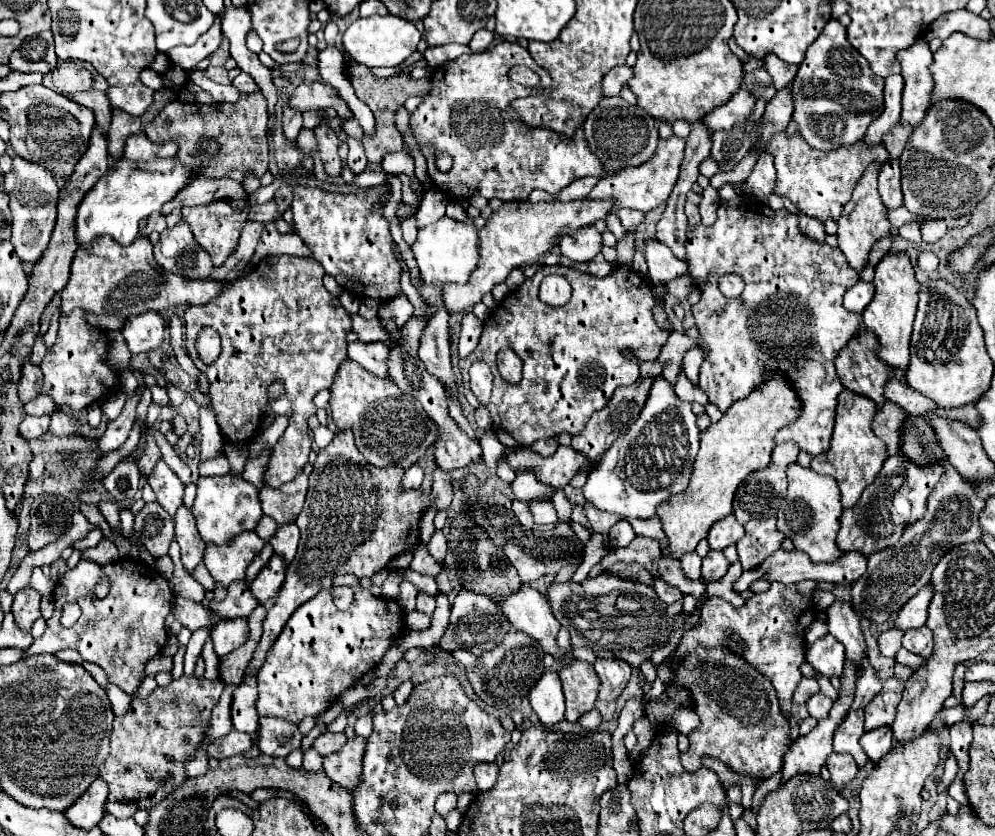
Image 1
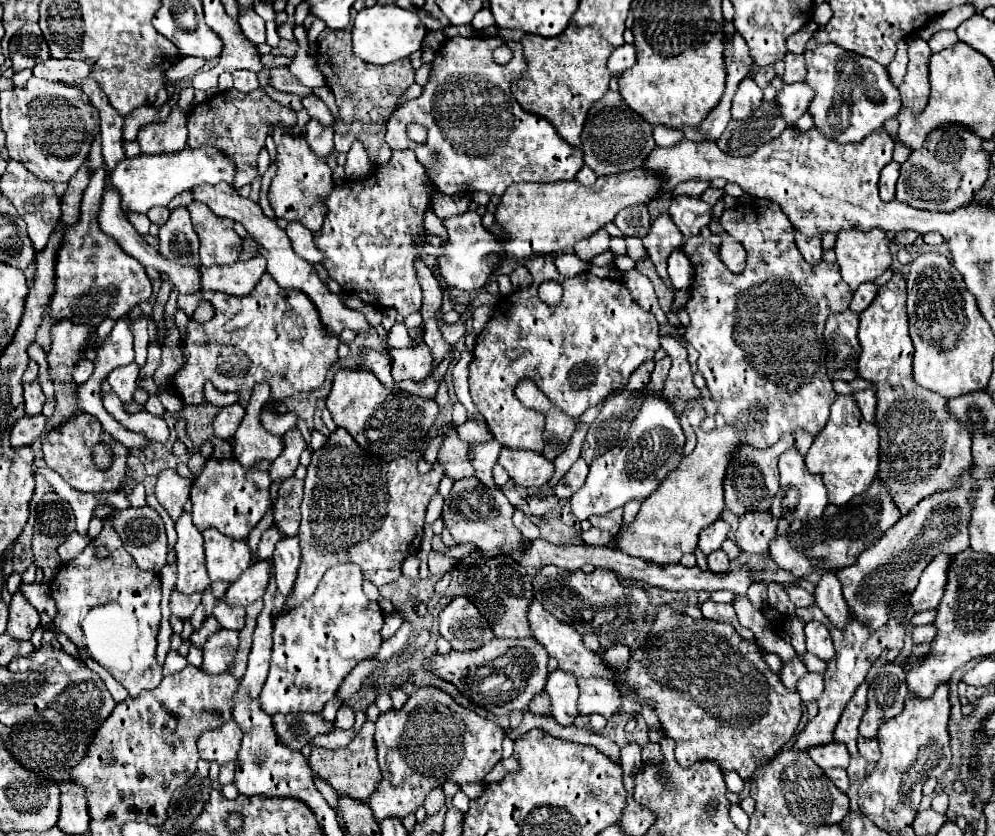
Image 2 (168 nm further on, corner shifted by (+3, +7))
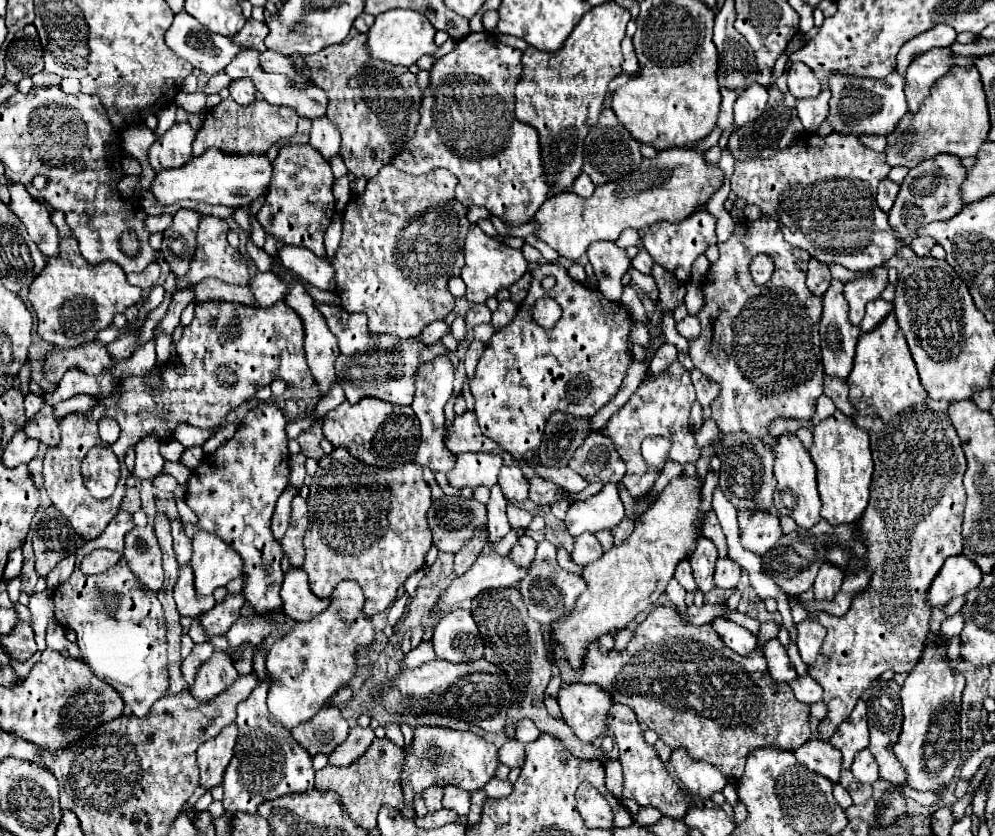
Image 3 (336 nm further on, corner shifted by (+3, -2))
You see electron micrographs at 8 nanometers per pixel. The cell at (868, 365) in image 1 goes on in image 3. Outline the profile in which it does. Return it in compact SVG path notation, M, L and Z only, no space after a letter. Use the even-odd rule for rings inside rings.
M833 279L827 293L823 295L823 317L821 317L821 329L823 329L823 337L821 337L821 357L823 357L823 367L827 377L839 377L839 379L847 379L851 369L853 369L853 357L855 357L855 345L857 345L857 337L861 335L861 327L855 327L849 321L849 309L847 309L847 301L841 295L843 293L843 283L839 279Z

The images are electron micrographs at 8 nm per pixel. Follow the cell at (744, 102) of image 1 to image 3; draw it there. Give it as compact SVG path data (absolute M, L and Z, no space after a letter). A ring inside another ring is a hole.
M759 83L749 85L735 101L735 125L743 127L743 125L755 121L755 117L759 117L759 113L763 113L765 103L767 103L767 89Z

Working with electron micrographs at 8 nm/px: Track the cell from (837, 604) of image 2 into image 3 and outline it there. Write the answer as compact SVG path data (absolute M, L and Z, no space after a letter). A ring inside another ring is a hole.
M821 565L819 575L815 579L813 591L815 591L815 601L831 601L835 593L841 589L843 583L843 573L835 565Z

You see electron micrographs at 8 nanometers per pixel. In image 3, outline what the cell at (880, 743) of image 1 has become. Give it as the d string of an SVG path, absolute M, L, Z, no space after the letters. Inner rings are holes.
M863 749L863 751L859 751L855 755L855 761L851 765L851 771L853 771L855 779L861 781L861 783L873 783L879 777L875 759L873 759L873 755L871 755L869 749Z

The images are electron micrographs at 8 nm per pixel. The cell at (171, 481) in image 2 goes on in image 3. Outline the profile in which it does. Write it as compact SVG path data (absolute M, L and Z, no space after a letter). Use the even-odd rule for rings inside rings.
M171 521L171 535L173 535L173 549L177 555L177 561L179 565L183 565L191 559L191 539L183 533L181 521Z

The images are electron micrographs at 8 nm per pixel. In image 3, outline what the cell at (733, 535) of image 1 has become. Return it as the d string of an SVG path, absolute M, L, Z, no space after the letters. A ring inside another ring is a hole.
M701 535L697 539L695 553L689 557L689 563L693 567L697 589L701 589L703 593L707 593L715 587L715 583L713 583L715 561L717 561L717 549L715 549L713 541L707 541L707 537Z

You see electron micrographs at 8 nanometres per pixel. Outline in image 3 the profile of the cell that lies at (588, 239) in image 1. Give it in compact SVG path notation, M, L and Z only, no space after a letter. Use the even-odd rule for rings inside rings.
M601 241L591 245L591 249L587 251L589 263L595 269L595 277L599 281L599 291L611 299L611 301L619 301L621 293L623 293L623 285L621 285L621 277L623 273L631 267L631 259L627 257L625 249L617 247L611 241Z

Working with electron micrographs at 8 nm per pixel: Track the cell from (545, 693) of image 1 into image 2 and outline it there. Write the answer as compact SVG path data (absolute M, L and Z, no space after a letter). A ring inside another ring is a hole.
M555 670L547 678L545 692L551 696L555 722L561 726L571 726L575 722L575 716L579 714L579 710L577 710L577 698L579 698L577 678L563 670Z

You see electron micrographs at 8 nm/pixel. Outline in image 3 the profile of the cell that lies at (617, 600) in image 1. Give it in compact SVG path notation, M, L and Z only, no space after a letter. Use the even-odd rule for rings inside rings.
M541 541L537 545L537 555L535 555L533 567L531 567L529 575L521 581L519 589L527 603L529 615L535 621L539 621L541 625L553 625L555 621L563 619L567 613L571 613L575 609L575 601L577 601L579 593L583 593L583 589L587 589L587 583L579 575L573 575L573 573L561 569L555 559L555 545L551 545L549 541Z

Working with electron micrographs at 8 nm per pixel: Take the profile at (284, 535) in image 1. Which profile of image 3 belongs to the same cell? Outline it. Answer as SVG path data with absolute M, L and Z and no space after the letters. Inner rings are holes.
M289 567L281 587L281 597L283 613L295 621L309 621L329 605L329 599L319 599L311 593L303 567Z

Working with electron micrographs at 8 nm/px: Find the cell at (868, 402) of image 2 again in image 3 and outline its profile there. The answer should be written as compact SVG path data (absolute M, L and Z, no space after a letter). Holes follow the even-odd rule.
M825 377L823 393L833 399L833 403L839 411L843 411L845 415L855 415L855 407L849 401L849 387L845 381L835 379L835 377Z

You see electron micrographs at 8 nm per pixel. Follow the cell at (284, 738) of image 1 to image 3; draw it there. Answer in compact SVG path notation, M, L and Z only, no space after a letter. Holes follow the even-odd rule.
M323 707L309 723L291 729L291 735L307 753L329 755L339 743L347 739L349 725L337 707Z

